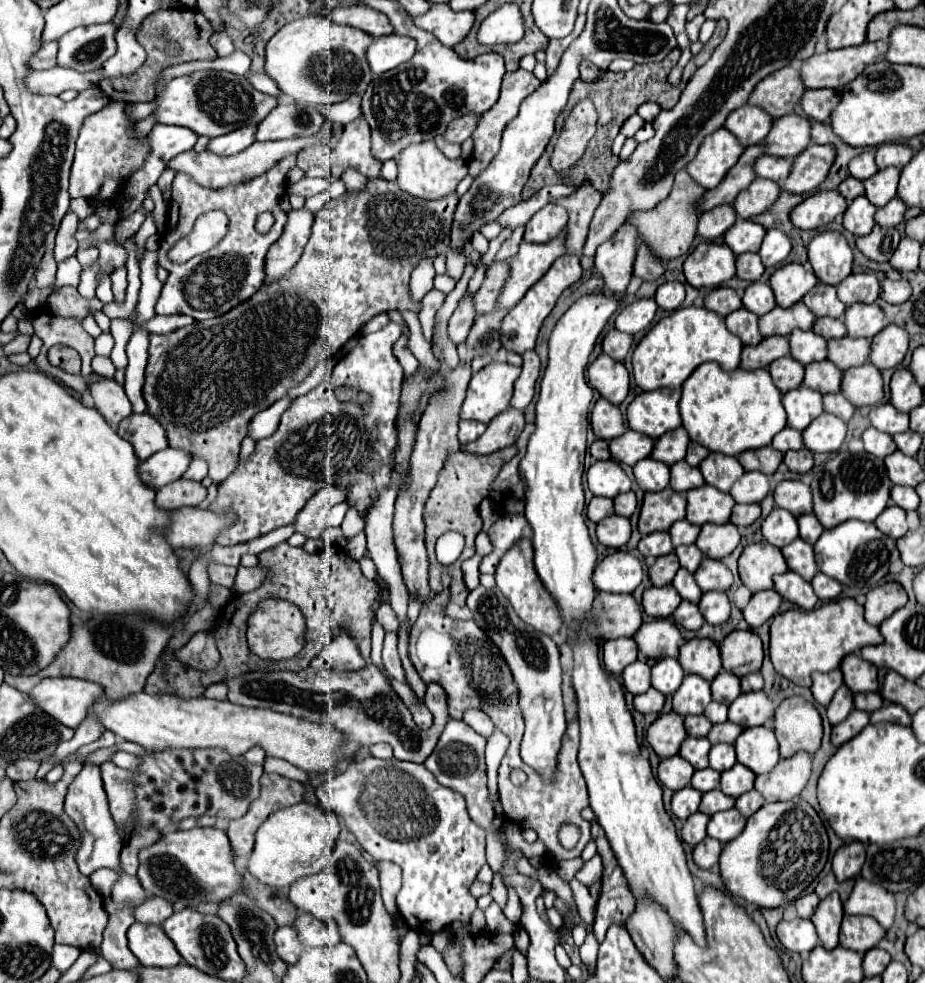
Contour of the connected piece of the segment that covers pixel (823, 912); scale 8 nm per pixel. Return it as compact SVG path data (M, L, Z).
M830 893L826 899L822 899L814 911L812 923L818 931L820 943L826 949L834 949L838 945L838 931L840 931L842 917L844 917L844 909L838 893Z

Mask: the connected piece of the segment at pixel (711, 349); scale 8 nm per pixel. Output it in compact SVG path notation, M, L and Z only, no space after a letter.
M682 307L660 319L638 343L632 353L632 373L642 391L654 391L660 387L682 387L690 373L704 361L716 361L724 371L732 371L740 365L742 341L732 335L714 311L704 307Z

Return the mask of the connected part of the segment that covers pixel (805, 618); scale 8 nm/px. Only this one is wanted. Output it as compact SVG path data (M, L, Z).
M836 599L818 609L790 609L774 617L770 625L770 659L774 669L796 685L810 687L812 671L828 673L840 667L844 655L856 653L866 645L882 643L878 627L866 623L864 607L854 599Z

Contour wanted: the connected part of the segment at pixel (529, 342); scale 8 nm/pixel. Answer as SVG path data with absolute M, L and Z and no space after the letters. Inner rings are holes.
M562 255L558 257L552 267L544 273L544 277L534 283L530 289L528 289L528 295L524 295L524 299L512 309L508 311L508 315L502 319L502 329L500 329L500 345L512 353L518 353L518 355L524 355L526 351L534 349L534 343L536 343L536 335L542 327L542 321L550 315L550 311L554 309L558 297L562 295L564 289L568 289L570 285L574 285L582 275L582 267L580 267L580 257L578 255Z

